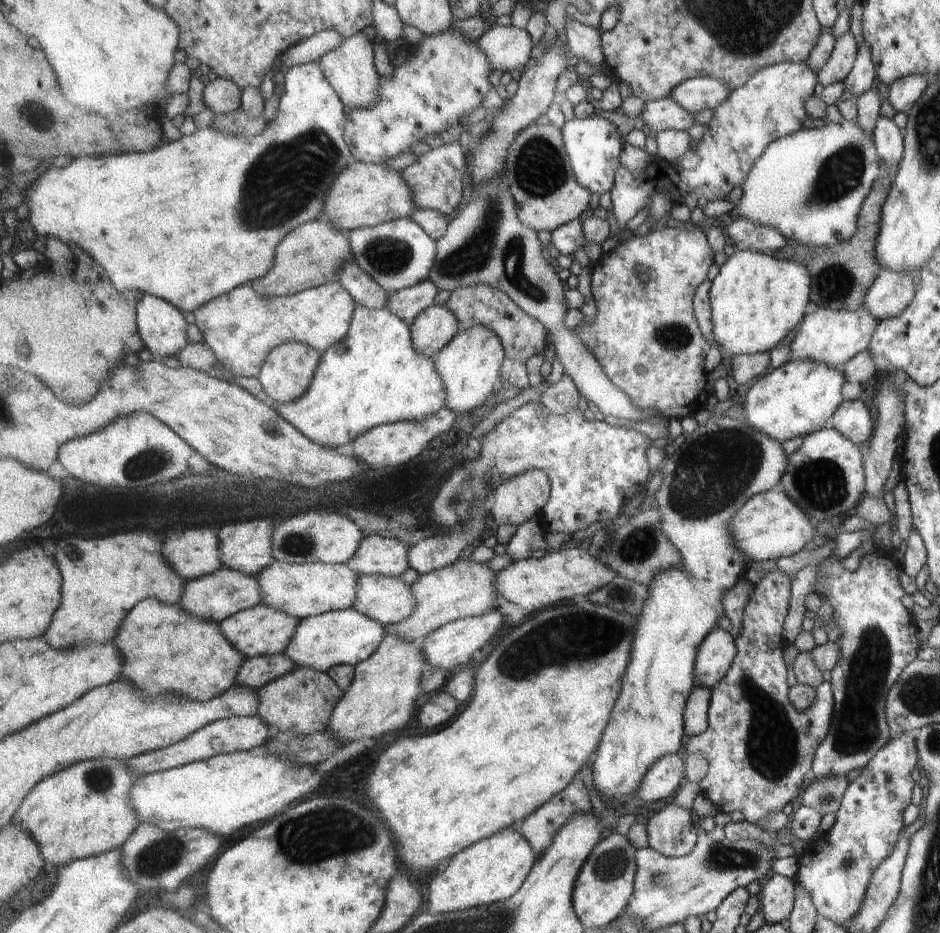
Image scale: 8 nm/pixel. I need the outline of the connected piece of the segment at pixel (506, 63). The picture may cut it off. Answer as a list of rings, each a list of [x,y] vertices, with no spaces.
[[[497,24],[485,32],[477,44],[487,54],[491,62],[491,72],[524,71],[535,46],[526,28]]]

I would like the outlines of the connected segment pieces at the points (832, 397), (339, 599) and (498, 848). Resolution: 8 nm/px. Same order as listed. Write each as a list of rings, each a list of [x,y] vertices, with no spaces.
[[[865,349],[848,360],[840,370],[825,366],[823,362],[810,360],[788,360],[785,364],[761,376],[751,388],[738,398],[742,401],[742,417],[751,428],[765,434],[775,442],[785,442],[799,436],[807,436],[821,430],[825,421],[835,412],[836,406],[843,402],[841,386],[845,382],[863,384],[873,374],[872,354]]]
[[[277,560],[256,575],[261,584],[263,604],[279,608],[300,619],[355,606],[359,598],[359,578],[362,576],[347,563],[294,565]]]
[[[514,827],[505,828],[496,836],[481,840],[457,853],[430,877],[429,911],[433,914],[463,912],[509,900],[521,890],[536,861],[535,851],[523,838],[523,834]]]

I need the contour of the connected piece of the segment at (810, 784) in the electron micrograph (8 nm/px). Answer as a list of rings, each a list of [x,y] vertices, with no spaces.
[[[807,776],[801,787],[797,799],[799,806],[811,808],[822,818],[828,812],[835,812],[839,808],[841,795],[848,785],[849,776],[825,776],[815,778]]]

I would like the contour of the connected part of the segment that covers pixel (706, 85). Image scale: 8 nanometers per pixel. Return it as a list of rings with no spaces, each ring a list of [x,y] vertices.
[[[703,76],[703,78],[694,78],[677,86],[669,94],[669,98],[675,100],[677,106],[683,106],[687,112],[697,114],[703,110],[713,110],[727,98],[730,92],[731,88],[725,82]]]

